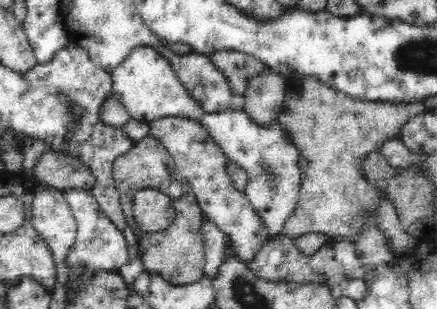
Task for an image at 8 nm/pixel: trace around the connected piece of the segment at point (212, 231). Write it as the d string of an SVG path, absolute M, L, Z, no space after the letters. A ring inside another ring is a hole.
M211 221L204 222L200 230L204 238L204 274L212 280L229 255L228 243L225 233Z

